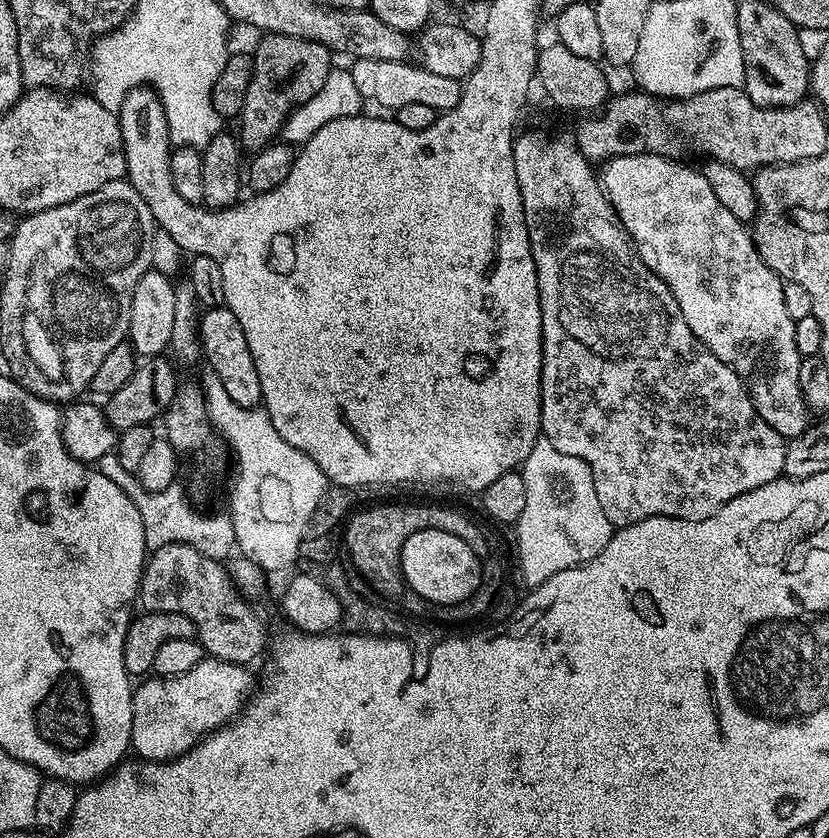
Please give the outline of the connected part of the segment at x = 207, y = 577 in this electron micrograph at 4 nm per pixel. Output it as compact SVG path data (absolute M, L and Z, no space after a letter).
M167 544L161 548L155 549L147 557L146 563L144 565L144 576L140 579L140 595L138 597L139 603L142 606L144 612L169 612L170 614L186 614L186 618L190 618L190 622L194 622L196 627L195 639L200 641L202 647L204 647L205 653L213 660L221 660L222 662L230 662L231 664L243 664L245 666L252 666L252 663L259 658L260 655L265 655L266 645L269 643L268 632L264 629L264 620L251 608L249 601L245 599L239 588L236 587L232 582L232 577L230 575L229 569L225 567L221 561L218 561L211 556L211 554L206 552L201 552L200 549L195 548L193 544Z

